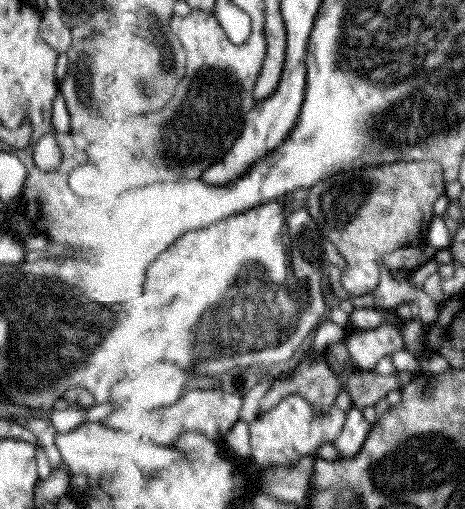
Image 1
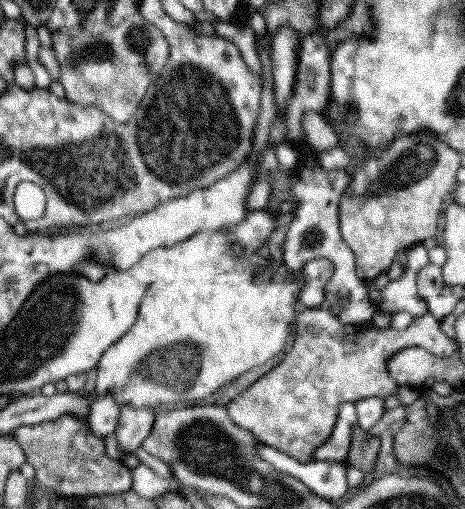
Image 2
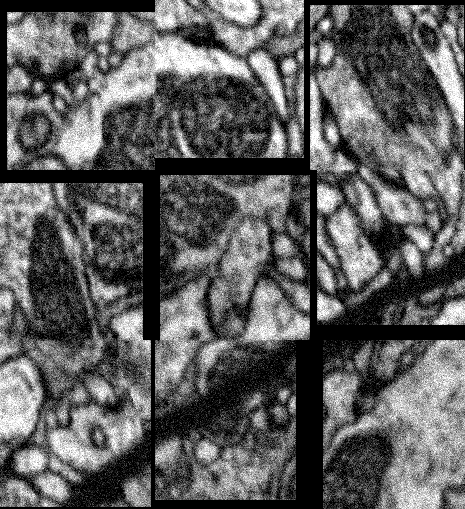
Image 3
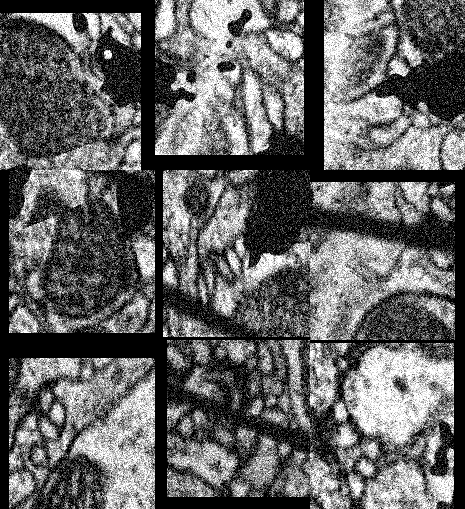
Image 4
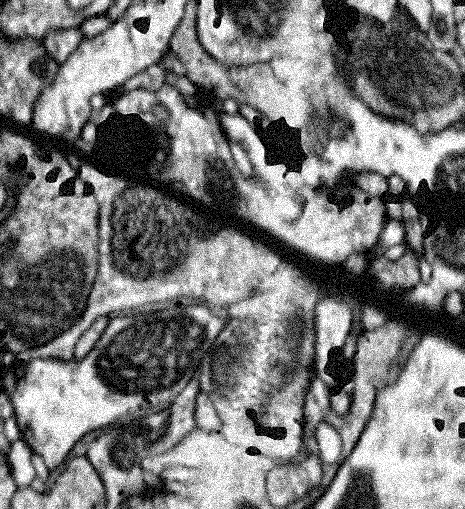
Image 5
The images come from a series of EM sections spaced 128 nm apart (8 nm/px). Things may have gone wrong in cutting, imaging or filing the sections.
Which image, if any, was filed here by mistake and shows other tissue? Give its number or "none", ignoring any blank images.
none

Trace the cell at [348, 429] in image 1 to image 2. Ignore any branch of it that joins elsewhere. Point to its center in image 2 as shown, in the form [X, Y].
[370, 409]

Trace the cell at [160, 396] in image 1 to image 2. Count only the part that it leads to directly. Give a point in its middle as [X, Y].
[134, 423]

